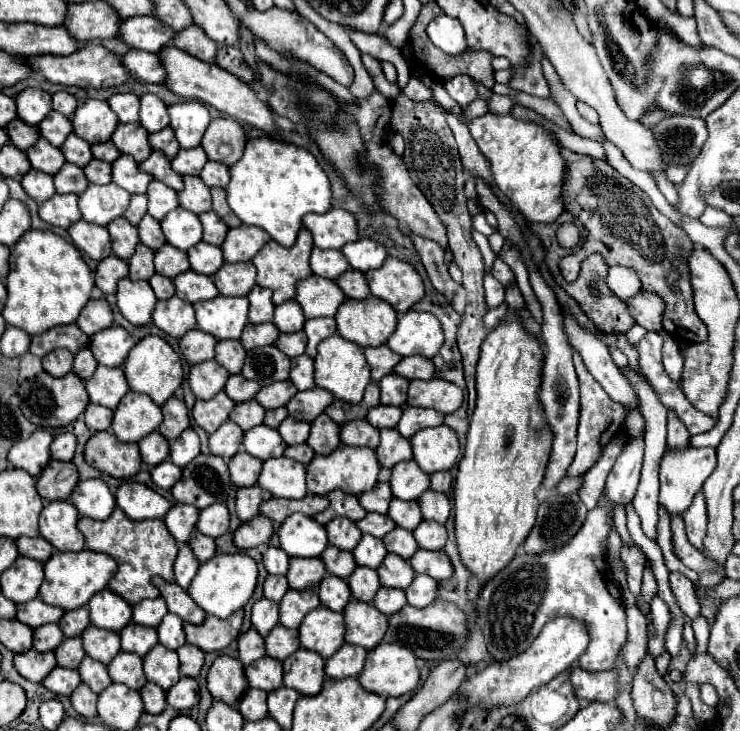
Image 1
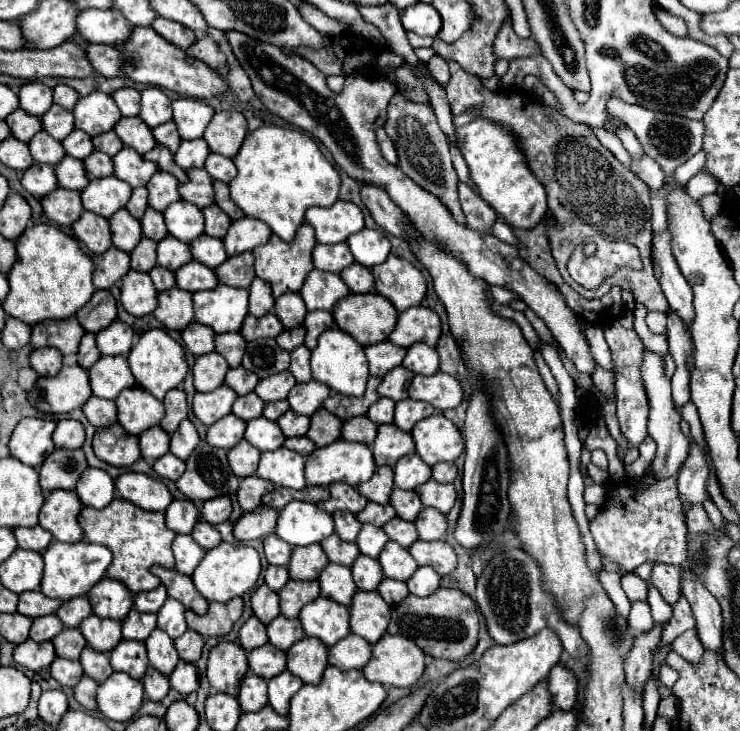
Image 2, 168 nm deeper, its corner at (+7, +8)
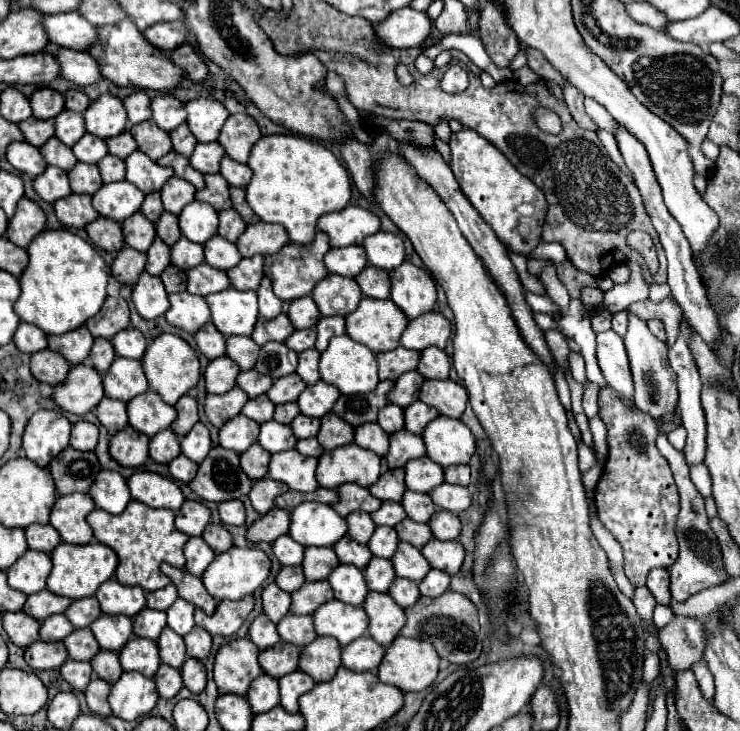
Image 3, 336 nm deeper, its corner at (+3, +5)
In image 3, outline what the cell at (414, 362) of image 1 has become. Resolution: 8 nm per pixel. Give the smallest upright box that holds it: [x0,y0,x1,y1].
[417,346,449,380]

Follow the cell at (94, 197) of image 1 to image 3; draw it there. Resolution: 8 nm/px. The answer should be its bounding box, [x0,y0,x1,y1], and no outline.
[93,180,145,223]

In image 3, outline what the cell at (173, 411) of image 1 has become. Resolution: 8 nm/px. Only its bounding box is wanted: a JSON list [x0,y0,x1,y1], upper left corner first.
[171,396,199,438]

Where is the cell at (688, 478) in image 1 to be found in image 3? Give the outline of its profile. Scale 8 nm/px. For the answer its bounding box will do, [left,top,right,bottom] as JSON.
[625,312,677,418]

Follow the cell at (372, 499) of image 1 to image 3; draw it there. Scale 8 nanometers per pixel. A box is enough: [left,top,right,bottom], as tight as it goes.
[369,468,407,502]

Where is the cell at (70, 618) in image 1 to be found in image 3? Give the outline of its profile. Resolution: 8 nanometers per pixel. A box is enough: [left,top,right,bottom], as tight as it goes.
[65,596,101,628]

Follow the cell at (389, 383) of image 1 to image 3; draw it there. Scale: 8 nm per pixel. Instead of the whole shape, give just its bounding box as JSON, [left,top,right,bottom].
[389,372,423,408]

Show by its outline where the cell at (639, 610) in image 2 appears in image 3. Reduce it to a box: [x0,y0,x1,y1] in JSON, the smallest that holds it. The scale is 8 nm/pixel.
[643,652,659,686]

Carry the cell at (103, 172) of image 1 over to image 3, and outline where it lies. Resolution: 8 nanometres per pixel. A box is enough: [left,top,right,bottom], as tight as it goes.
[97,154,125,184]

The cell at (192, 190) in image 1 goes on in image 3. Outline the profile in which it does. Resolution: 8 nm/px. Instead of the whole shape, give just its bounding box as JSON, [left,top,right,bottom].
[195,174,231,210]

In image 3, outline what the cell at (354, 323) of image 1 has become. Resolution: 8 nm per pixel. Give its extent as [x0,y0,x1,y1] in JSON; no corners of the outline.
[345,298,407,354]

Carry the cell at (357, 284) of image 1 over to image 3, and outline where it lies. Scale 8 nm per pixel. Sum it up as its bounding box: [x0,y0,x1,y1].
[355,266,391,300]

